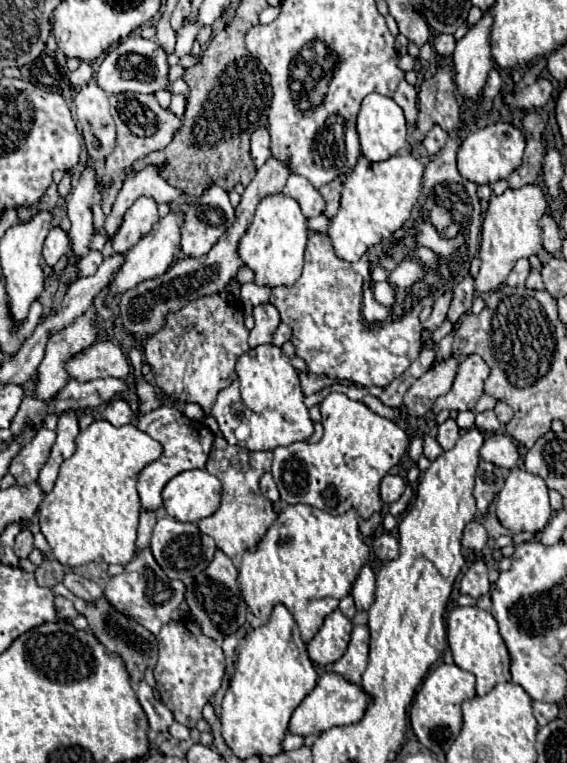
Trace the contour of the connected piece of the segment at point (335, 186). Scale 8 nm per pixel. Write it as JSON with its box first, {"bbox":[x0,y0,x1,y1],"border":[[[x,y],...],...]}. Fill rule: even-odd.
{"bbox":[319,179,343,217],"border":[[[333,179],[331,183],[327,183],[325,187],[319,189],[319,193],[327,199],[327,215],[335,217],[339,211],[339,199],[341,199],[341,189],[343,189],[343,181],[341,179]]]}

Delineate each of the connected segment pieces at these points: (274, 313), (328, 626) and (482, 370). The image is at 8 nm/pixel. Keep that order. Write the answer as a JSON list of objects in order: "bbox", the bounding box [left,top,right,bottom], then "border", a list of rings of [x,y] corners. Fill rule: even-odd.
[{"bbox":[248,303,281,349],"border":[[[263,303],[257,305],[253,309],[253,317],[255,317],[255,327],[250,331],[248,344],[251,349],[263,343],[271,343],[273,341],[273,333],[277,329],[277,325],[281,323],[279,311],[271,305],[271,303]]]},{"bbox":[307,609,351,667],"border":[[[339,609],[329,613],[317,635],[307,643],[309,659],[321,667],[327,667],[341,659],[341,655],[347,651],[351,629],[351,621]]]},{"bbox":[433,355,491,415],"border":[[[469,355],[467,359],[463,359],[451,391],[435,401],[433,413],[437,415],[441,409],[449,411],[473,409],[479,397],[483,395],[483,383],[489,377],[489,371],[491,369],[479,355]]]}]

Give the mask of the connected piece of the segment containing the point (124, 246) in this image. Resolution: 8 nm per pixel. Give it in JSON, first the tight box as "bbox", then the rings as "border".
{"bbox":[115,197,157,253],"border":[[[139,197],[133,207],[125,213],[123,227],[119,229],[119,235],[115,235],[115,251],[125,253],[129,251],[147,231],[151,231],[153,223],[157,223],[157,203],[153,197]]]}

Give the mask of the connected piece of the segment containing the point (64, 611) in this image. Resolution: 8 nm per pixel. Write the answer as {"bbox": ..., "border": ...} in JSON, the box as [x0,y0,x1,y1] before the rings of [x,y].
{"bbox":[55,597,79,621],"border":[[[55,597],[55,607],[57,607],[59,619],[63,619],[63,621],[73,621],[79,615],[79,611],[73,607],[73,603],[65,597]]]}

